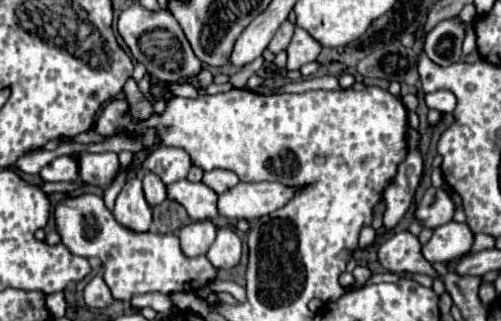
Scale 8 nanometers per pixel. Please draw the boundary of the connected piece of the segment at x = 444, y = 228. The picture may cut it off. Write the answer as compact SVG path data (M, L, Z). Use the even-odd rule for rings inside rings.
M449 221L433 229L433 237L423 245L421 253L429 263L445 263L455 257L467 255L473 245L473 233L469 225Z

